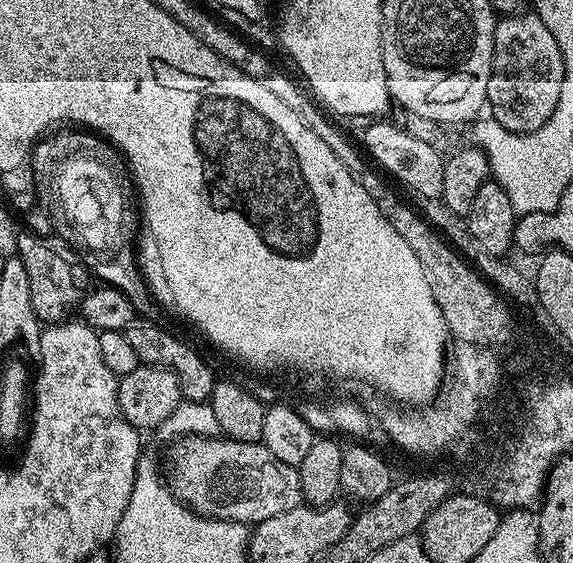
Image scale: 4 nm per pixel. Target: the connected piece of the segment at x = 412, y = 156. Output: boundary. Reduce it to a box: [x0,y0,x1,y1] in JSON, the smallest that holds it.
[361,122,446,201]

